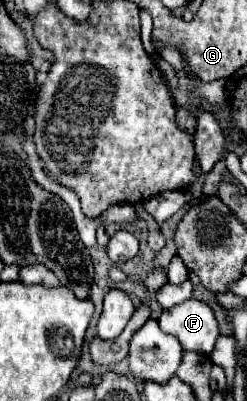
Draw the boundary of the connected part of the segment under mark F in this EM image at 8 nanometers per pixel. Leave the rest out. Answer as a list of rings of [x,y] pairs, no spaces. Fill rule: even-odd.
[[[186,300],[174,308],[162,310],[160,328],[180,340],[184,350],[210,354],[220,336],[218,320],[212,308],[200,300]]]

